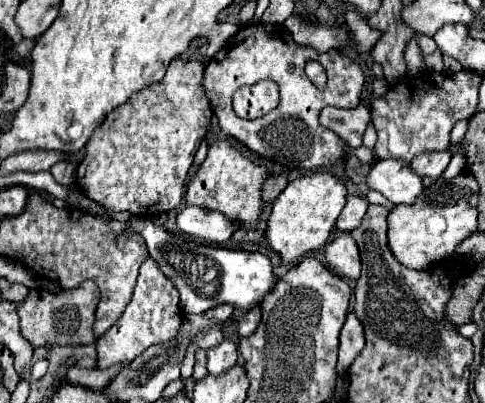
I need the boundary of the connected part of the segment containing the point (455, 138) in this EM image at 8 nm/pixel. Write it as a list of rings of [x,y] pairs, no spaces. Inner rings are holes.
[[[460,120],[458,121],[455,126],[453,127],[450,135],[450,147],[453,147],[456,145],[458,142],[460,142],[468,128],[468,120]]]

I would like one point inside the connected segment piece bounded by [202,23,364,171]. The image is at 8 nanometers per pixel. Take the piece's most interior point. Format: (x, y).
(290, 135)

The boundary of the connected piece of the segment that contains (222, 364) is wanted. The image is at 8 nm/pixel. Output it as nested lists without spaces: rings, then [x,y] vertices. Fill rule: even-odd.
[[[224,339],[220,345],[206,349],[206,355],[208,355],[208,373],[220,375],[220,371],[226,371],[232,363],[236,363],[238,347],[234,341]]]

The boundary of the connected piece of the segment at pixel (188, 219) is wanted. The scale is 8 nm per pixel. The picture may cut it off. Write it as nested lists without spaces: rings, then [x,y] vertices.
[[[186,205],[182,213],[178,213],[176,223],[184,235],[198,237],[198,241],[216,243],[216,245],[228,241],[232,233],[238,229],[238,223],[230,221],[226,215],[194,205]]]

